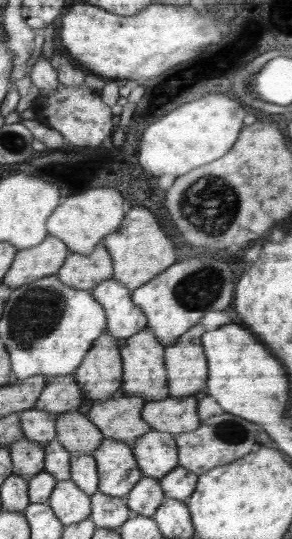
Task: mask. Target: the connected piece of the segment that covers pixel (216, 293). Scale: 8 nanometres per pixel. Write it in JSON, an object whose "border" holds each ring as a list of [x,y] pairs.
{"border":[[[203,257],[203,259],[185,259],[179,263],[173,263],[168,269],[156,275],[143,286],[132,292],[133,303],[140,307],[148,318],[148,328],[154,331],[165,347],[173,345],[185,331],[189,331],[193,325],[203,318],[205,309],[221,311],[231,303],[231,297],[235,293],[235,285],[231,291],[233,273],[229,263]]]}

